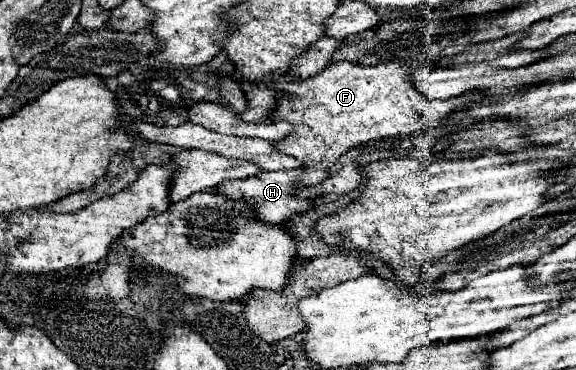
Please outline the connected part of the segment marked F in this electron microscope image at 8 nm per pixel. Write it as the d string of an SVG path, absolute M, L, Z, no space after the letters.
M348 61L332 63L328 69L320 71L308 79L282 77L272 85L282 95L276 101L276 109L270 121L288 121L292 125L306 125L310 137L300 137L300 129L288 133L284 141L276 141L276 149L284 155L294 157L306 169L304 177L296 181L302 187L318 185L328 177L328 167L338 161L348 149L374 141L374 139L396 139L406 137L414 131L424 131L430 127L442 127L448 113L484 99L482 93L472 93L448 99L448 101L428 101L418 93L410 79L408 69L400 63L380 63L374 67L360 67Z

